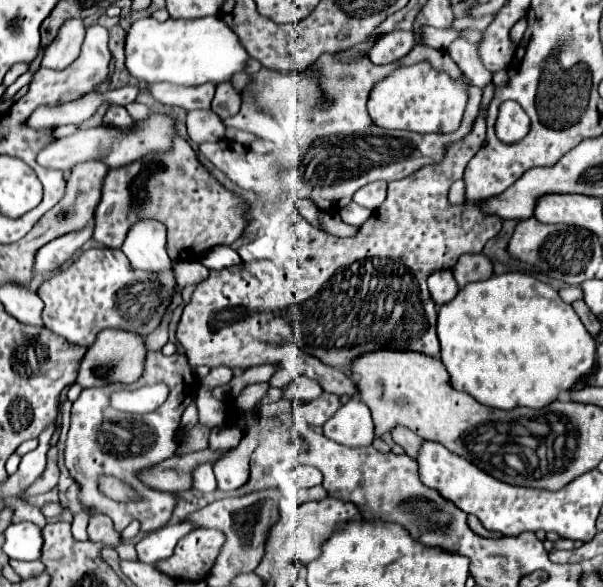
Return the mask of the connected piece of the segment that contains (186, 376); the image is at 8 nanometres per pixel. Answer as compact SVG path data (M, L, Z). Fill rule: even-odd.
M148 351L142 377L136 383L130 383L124 387L138 389L142 385L150 385L150 383L158 383L158 381L166 383L170 387L170 395L162 407L158 407L156 411L146 413L146 415L114 411L108 403L108 397L112 391L122 387L122 385L114 385L114 383L109 383L104 387L82 389L80 397L72 405L72 423L70 423L66 449L64 449L64 465L70 471L72 479L80 487L78 499L80 499L82 507L90 515L108 515L114 521L114 527L118 533L124 527L128 527L134 519L138 519L142 523L144 533L158 531L168 523L168 519L172 517L172 511L178 503L176 493L166 493L166 491L158 491L158 489L144 485L140 481L138 473L176 455L176 449L178 449L176 433L180 429L180 417L182 417L184 409L192 403L192 397L196 393L196 377L192 373L192 367L188 365L186 355L176 353L176 355L166 357L160 351ZM100 475L114 475L114 477L130 483L138 493L142 493L144 499L138 503L122 505L118 501L104 497L98 491Z

